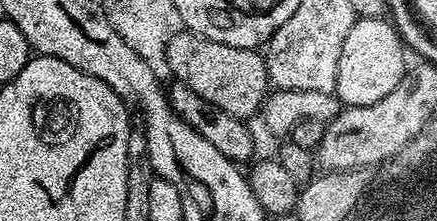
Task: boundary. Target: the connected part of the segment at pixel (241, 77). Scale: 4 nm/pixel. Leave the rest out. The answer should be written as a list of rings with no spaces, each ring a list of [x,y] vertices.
[[[190,31],[173,35],[168,44],[166,59],[170,76],[189,91],[197,91],[201,99],[213,103],[220,113],[228,113],[240,119],[248,119],[260,112],[269,92],[267,62],[259,49],[229,47],[205,39]]]

